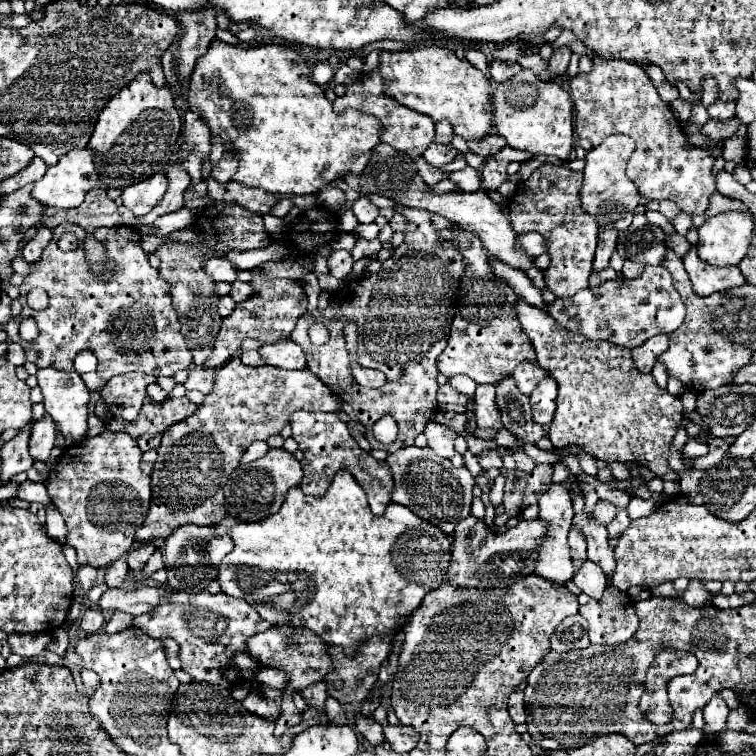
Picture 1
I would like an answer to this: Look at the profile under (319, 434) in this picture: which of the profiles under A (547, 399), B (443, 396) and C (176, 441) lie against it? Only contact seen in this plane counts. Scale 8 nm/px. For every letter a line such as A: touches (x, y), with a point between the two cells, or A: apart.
A: apart
B: apart
C: touches (308, 411)

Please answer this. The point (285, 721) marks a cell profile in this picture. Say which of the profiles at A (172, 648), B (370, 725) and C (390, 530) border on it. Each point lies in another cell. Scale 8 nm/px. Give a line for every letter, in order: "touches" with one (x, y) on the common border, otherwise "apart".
A: apart
B: apart
C: touches (304, 626)

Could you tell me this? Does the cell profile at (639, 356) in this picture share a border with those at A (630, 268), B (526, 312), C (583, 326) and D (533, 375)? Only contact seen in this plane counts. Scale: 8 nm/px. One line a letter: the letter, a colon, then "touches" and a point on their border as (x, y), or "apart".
A: apart
B: touches (636, 365)
C: touches (650, 338)
D: apart

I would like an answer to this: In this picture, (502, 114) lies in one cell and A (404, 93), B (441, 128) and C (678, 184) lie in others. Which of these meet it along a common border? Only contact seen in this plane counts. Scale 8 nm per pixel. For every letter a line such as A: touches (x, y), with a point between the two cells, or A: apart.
A: touches (491, 112)
B: apart
C: touches (573, 110)

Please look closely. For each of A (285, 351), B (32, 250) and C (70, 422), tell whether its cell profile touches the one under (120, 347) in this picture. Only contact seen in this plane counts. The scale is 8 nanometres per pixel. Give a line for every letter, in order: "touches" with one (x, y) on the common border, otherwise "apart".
A: apart
B: touches (44, 248)
C: touches (57, 369)

